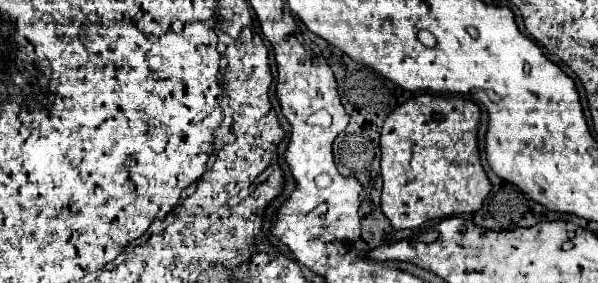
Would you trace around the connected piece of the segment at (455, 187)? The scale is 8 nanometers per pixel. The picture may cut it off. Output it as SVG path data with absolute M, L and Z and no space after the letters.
M422 94L396 106L384 120L380 136L380 168L382 168L382 212L392 222L396 230L418 228L436 218L448 218L456 214L476 212L490 192L490 180L480 164L480 154L476 146L480 108L472 100L464 98L442 98Z

